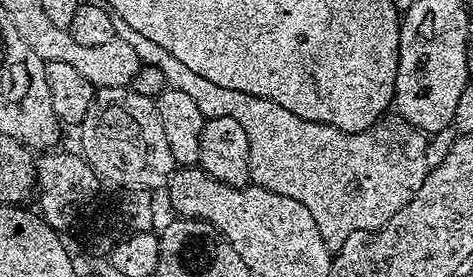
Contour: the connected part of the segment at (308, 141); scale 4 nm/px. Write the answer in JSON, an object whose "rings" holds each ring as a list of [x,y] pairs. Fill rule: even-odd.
{"rings":[[[115,18],[114,34],[132,45],[147,68],[155,67],[166,78],[167,88],[175,87],[180,89],[180,93],[188,93],[188,97],[196,101],[196,106],[200,109],[200,113],[204,113],[206,120],[233,117],[242,126],[244,134],[248,136],[250,178],[253,186],[263,187],[272,193],[280,193],[280,197],[292,197],[292,201],[300,201],[300,205],[304,205],[304,209],[312,213],[316,229],[320,229],[320,237],[324,237],[324,245],[328,245],[332,253],[337,253],[344,245],[344,241],[352,237],[352,233],[375,231],[388,221],[392,221],[392,217],[396,217],[396,213],[400,213],[400,209],[404,209],[404,205],[408,205],[408,201],[416,197],[420,185],[424,185],[428,170],[427,136],[405,121],[397,121],[398,123],[379,121],[366,131],[341,131],[327,123],[313,123],[284,109],[284,105],[276,101],[253,95],[248,91],[216,85],[216,81],[200,77],[200,73],[188,69],[188,65],[176,61],[176,57],[168,53],[168,49],[160,49],[156,41],[148,41],[148,37],[136,33],[136,29],[128,25],[128,21]]]}

